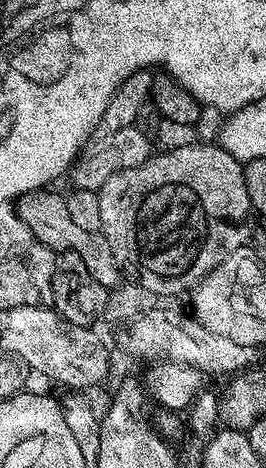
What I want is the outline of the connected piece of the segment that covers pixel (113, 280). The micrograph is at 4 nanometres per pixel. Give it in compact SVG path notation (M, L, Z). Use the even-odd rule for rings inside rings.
M43 187L41 189L33 189L31 193L25 193L17 198L16 208L20 219L24 219L24 223L28 227L31 238L37 244L46 245L55 251L78 251L81 245L86 241L86 253L84 252L84 260L90 274L99 281L105 289L113 290L119 284L120 266L114 257L112 247L106 242L106 238L96 233L85 233L80 231L80 227L76 227L76 223L72 223L72 215L68 211L68 203L65 196L60 192L53 193L53 188Z

